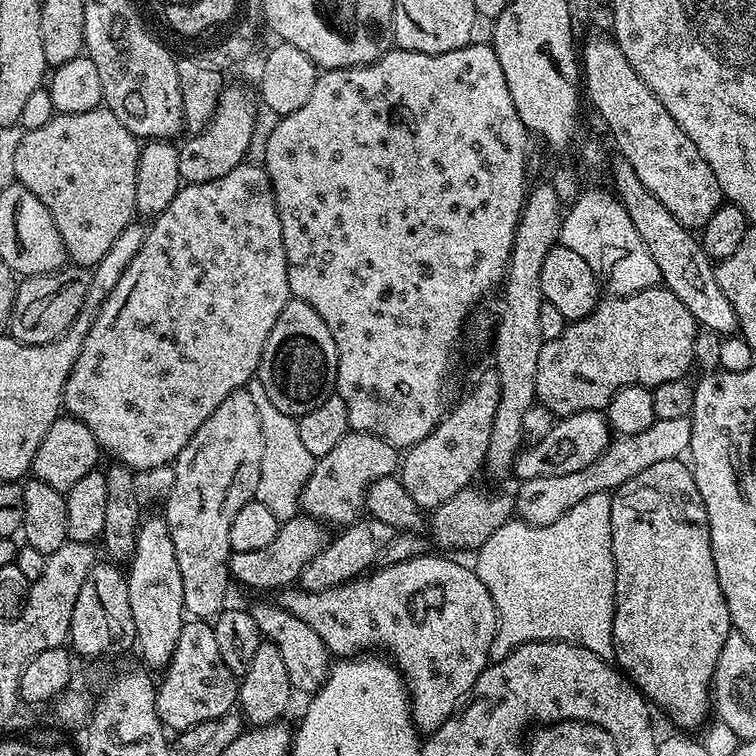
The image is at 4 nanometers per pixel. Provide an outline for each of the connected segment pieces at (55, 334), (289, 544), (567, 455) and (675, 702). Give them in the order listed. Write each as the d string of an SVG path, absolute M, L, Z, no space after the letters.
M65 266L58 272L23 277L17 283L12 303L10 334L23 344L45 344L58 340L84 307L91 271L79 266Z
M298 514L294 518L281 523L278 534L262 550L249 552L233 552L228 557L228 570L233 581L245 584L248 588L258 588L262 592L275 593L295 585L300 579L302 570L310 558L314 558L328 543L330 536L325 525L312 517Z
M603 411L570 414L557 419L553 423L550 434L546 434L546 438L529 443L521 448L520 453L516 455L515 479L521 481L529 480L530 478L550 478L558 474L574 474L574 470L582 470L586 466L590 466L590 462L597 460L607 450L609 443L610 429L608 427L608 418Z
M683 459L654 462L638 474L638 478L630 478L621 488L611 493L612 509L610 510L610 526L612 527L612 553L616 563L616 609L614 610L614 660L619 671L623 672L635 684L645 700L656 704L680 728L696 728L710 716L712 704L712 675L718 666L718 654L722 654L722 646L726 646L726 638L734 630L730 610L726 606L726 598L722 594L722 586L718 586L718 570L714 570L714 554L710 542L710 526L706 518L706 506L702 502L702 494L698 494L698 486L694 482L691 467Z

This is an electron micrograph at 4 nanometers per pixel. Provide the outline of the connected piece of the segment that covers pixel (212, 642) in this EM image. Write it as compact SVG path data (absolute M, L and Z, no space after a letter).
M185 619L182 634L178 634L178 646L174 646L174 654L162 676L164 681L159 681L156 689L156 709L165 729L173 728L173 733L198 726L198 722L210 722L210 718L222 718L222 714L237 707L238 677L222 662L216 629L207 619Z

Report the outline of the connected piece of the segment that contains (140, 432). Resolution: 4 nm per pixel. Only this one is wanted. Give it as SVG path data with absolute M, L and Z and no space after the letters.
M242 163L234 170L230 170L230 174L214 178L214 182L184 184L174 202L170 202L170 206L166 206L166 210L162 210L162 214L155 217L151 224L144 233L142 250L134 254L134 262L126 266L122 278L118 278L114 290L110 290L106 302L102 302L102 306L96 312L94 322L90 326L90 334L86 334L82 342L78 362L74 362L74 370L70 370L70 378L64 387L62 405L67 415L78 418L86 426L90 426L90 434L94 434L94 438L107 455L108 452L112 455L113 461L133 470L172 464L182 446L186 446L186 442L194 438L198 426L202 426L202 422L206 422L206 418L210 418L210 414L214 414L214 410L222 406L223 400L229 394L241 391L248 381L256 376L256 367L260 365L266 338L270 338L270 330L274 330L278 314L282 314L290 299L286 246L282 246L282 222L278 218L278 206L272 193L268 171L259 163Z

